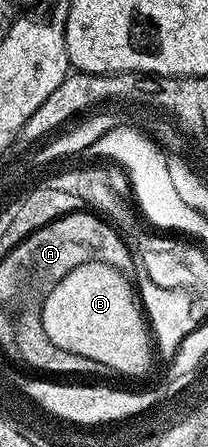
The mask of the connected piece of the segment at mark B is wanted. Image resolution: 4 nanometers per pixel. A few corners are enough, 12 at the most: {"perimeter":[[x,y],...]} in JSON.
{"perimeter":[[70,270],[46,298],[54,346],[140,376],[154,345],[125,273]]}

